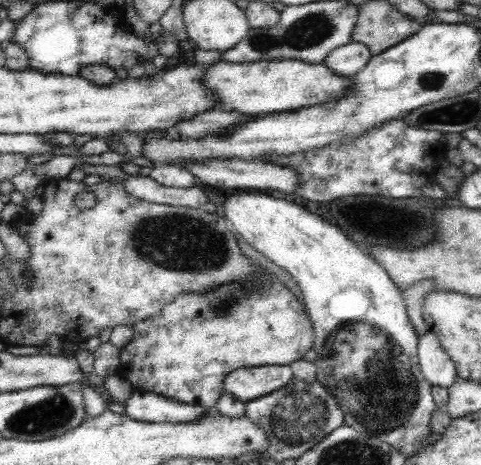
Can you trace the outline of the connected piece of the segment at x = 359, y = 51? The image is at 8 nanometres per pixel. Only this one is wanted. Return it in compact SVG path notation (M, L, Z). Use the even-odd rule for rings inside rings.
M351 40L348 44L331 50L323 63L338 76L352 77L370 57L366 45Z

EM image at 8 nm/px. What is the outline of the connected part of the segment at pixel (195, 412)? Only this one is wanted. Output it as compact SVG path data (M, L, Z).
M143 391L132 392L122 402L124 415L140 422L192 422L206 414L207 408L180 403L161 395Z

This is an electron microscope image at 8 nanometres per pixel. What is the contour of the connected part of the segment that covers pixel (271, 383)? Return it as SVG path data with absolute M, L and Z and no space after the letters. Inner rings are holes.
M291 366L239 368L224 379L224 393L247 403L280 390L294 379Z

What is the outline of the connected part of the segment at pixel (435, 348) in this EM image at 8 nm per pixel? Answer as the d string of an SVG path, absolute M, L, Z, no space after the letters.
M432 331L418 338L417 353L422 374L431 386L448 389L457 379L452 359Z

